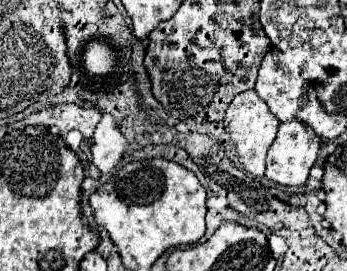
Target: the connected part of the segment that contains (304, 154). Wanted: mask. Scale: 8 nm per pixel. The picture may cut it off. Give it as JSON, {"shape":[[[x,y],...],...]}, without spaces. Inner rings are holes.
{"shape":[[[300,120],[282,122],[278,128],[278,136],[268,150],[266,178],[276,184],[282,184],[282,186],[304,186],[308,180],[308,172],[316,162],[320,144],[322,144],[320,136],[316,136],[316,132],[312,132],[312,128],[308,128],[308,124],[304,124]]]}

